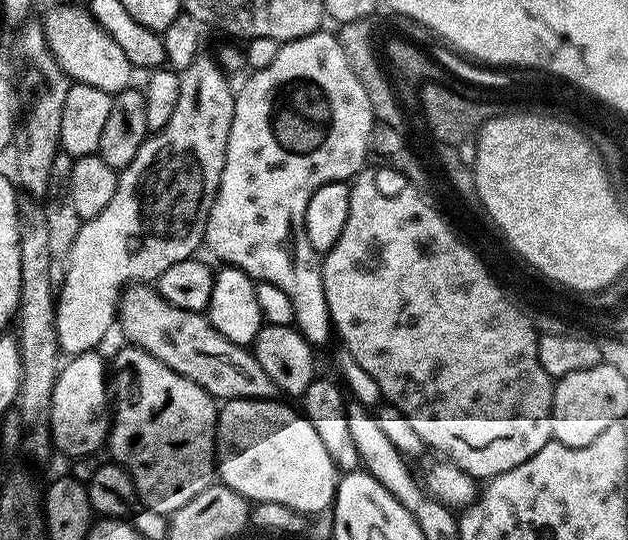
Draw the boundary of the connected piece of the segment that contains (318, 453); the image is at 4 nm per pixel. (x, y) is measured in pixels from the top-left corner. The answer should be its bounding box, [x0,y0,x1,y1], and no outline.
[215,399,337,515]

